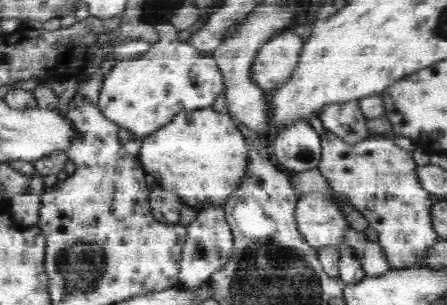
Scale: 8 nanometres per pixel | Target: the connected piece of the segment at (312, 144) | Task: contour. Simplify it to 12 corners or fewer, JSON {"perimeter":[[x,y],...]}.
{"perimeter":[[296,124],[271,140],[289,176],[319,168],[321,136]]}

